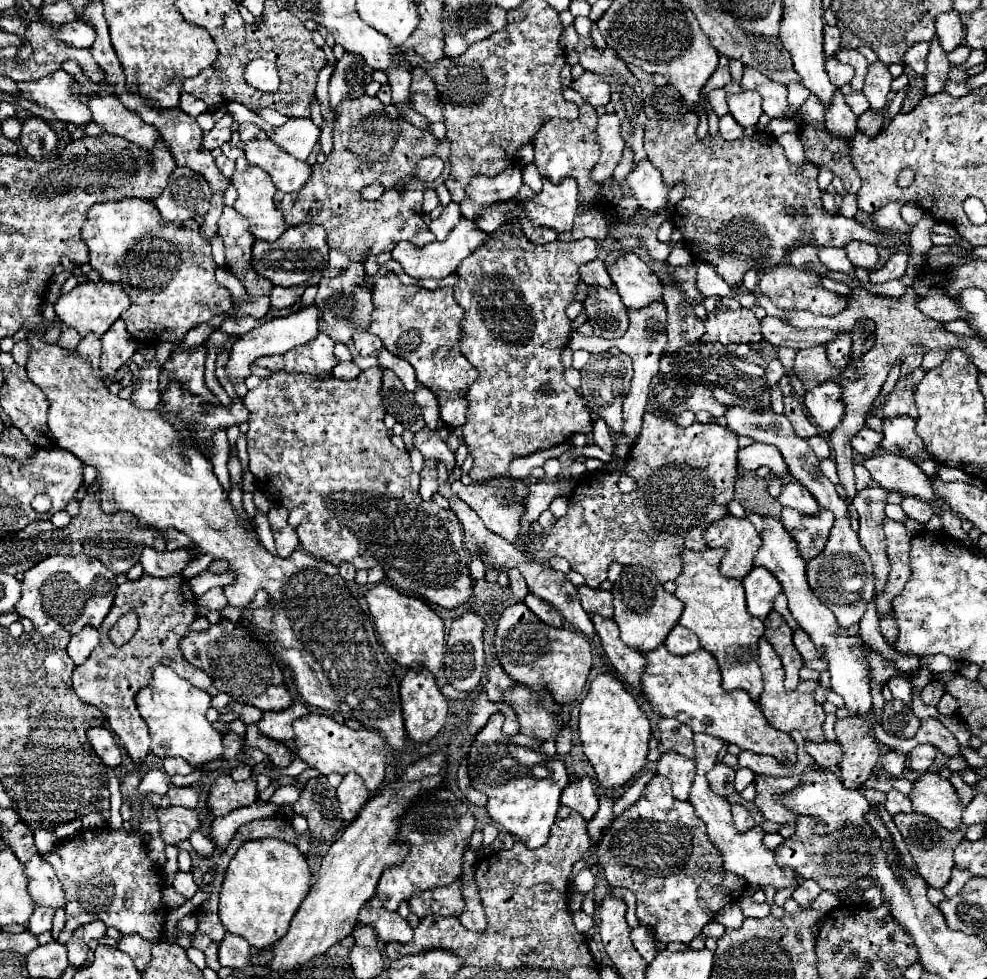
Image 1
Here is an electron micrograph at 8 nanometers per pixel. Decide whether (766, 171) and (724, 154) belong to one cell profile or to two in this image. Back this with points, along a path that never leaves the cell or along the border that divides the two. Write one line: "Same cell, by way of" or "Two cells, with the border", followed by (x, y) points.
Same cell, by way of (759, 167), (743, 153)

